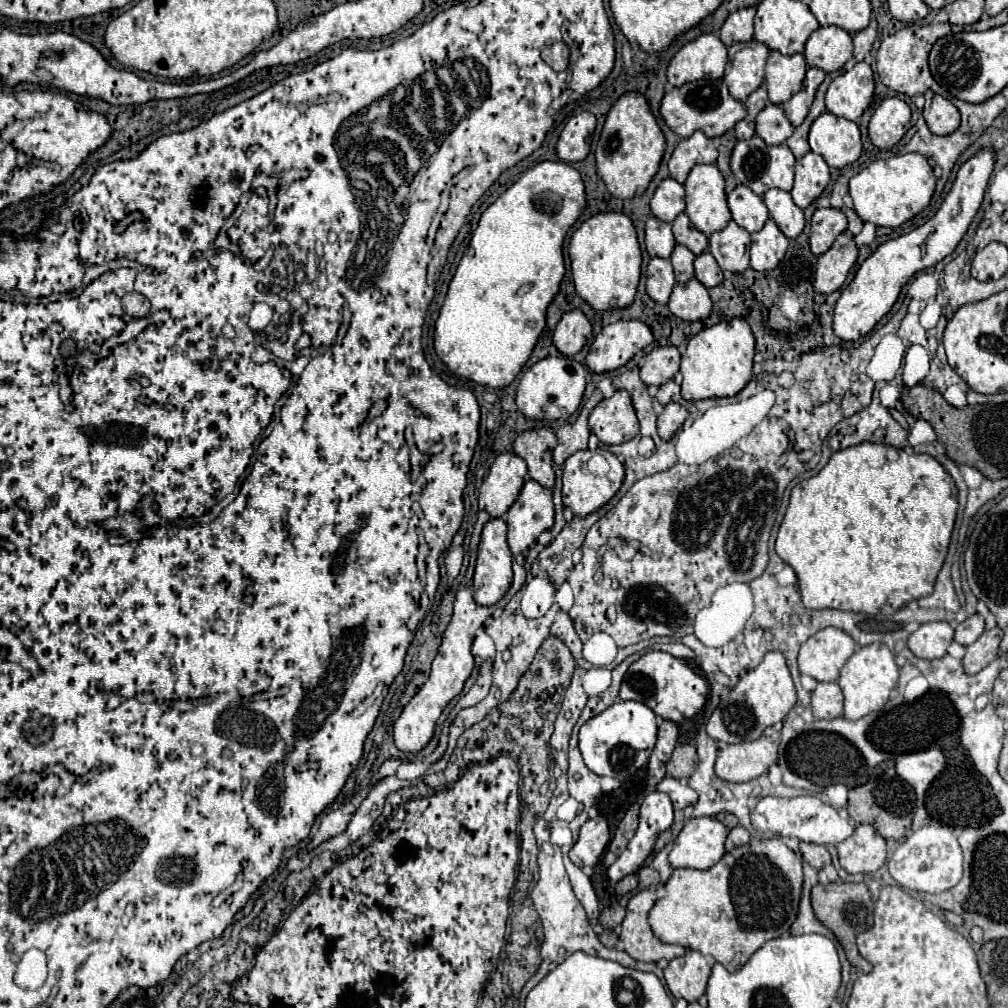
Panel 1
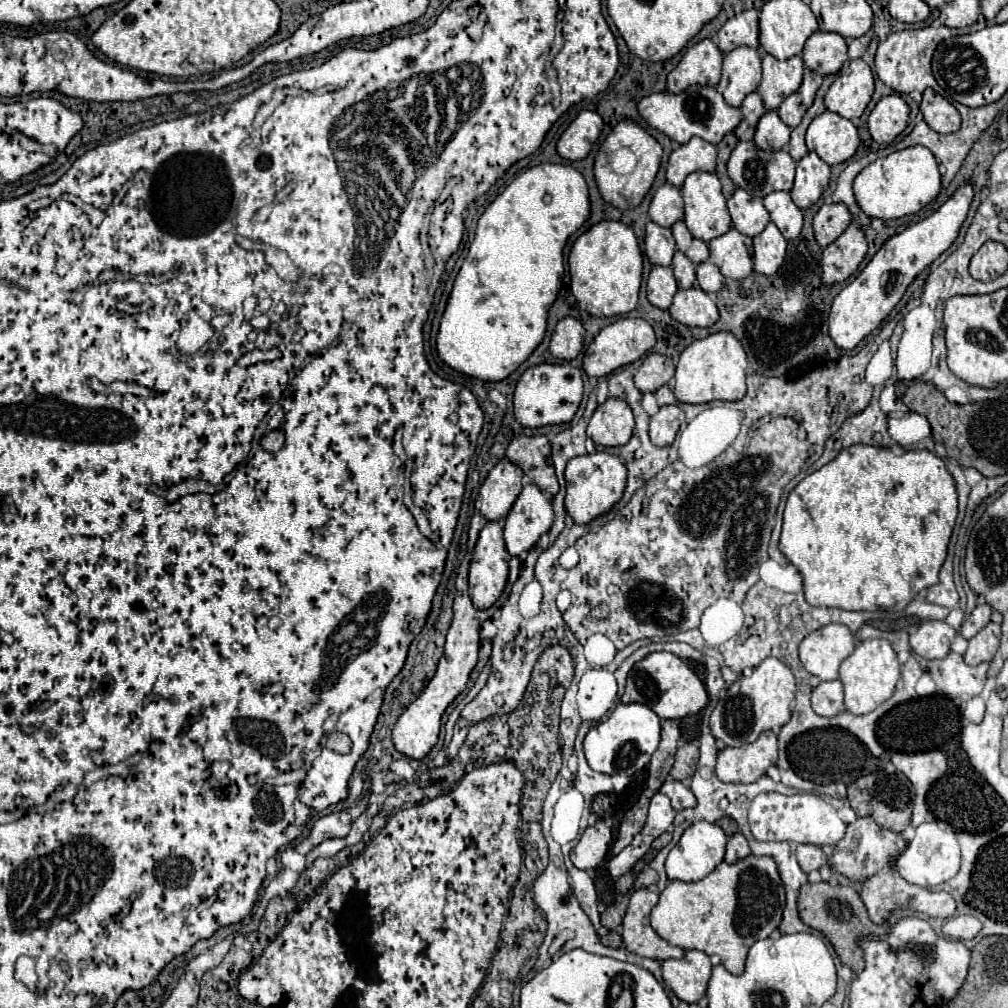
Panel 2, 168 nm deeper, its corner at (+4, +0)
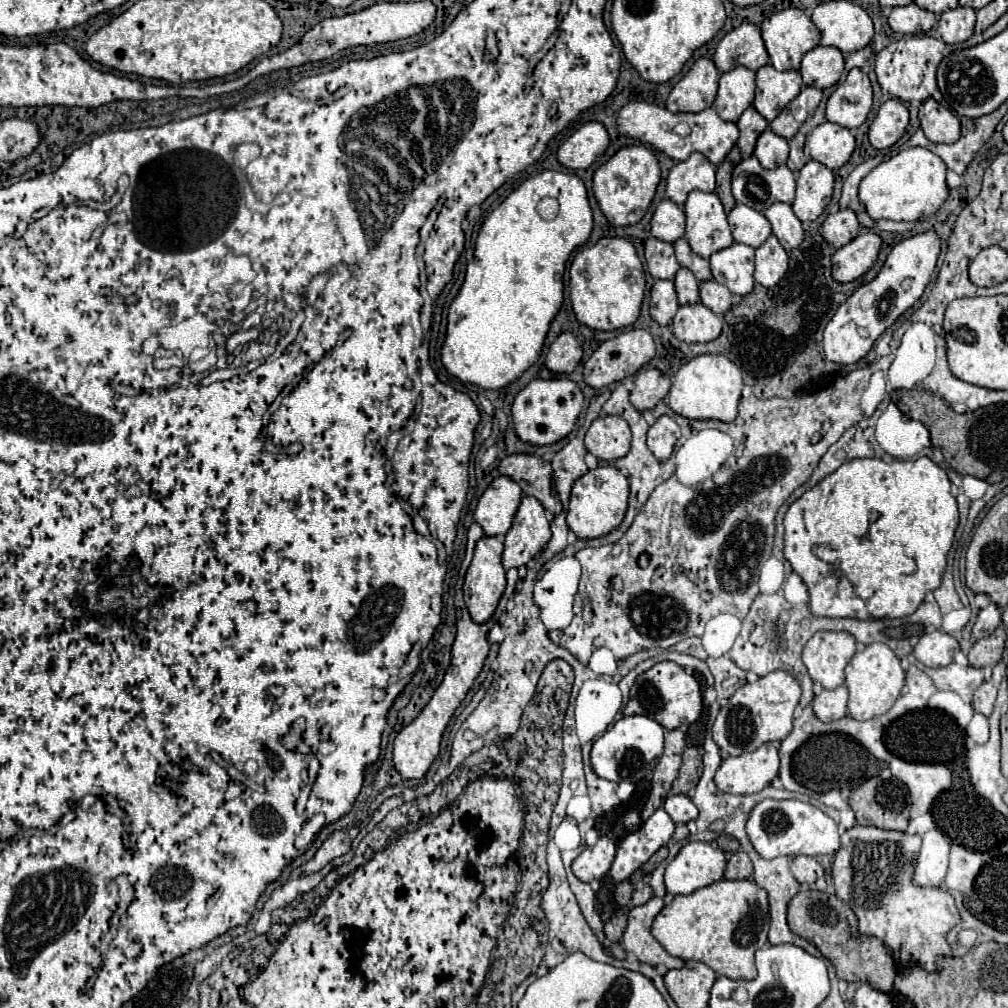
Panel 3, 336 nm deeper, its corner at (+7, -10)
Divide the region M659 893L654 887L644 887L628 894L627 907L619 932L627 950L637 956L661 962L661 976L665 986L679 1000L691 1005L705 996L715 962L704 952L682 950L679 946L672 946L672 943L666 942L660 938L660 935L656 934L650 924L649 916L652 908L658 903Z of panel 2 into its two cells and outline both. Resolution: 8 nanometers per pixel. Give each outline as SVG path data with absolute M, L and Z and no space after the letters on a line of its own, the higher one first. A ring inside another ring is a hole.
M644 887L628 894L619 932L627 950L662 963L663 960L683 958L685 950L660 938L650 924L650 911L658 903L659 893L654 887Z
M687 950L683 958L663 960L661 976L679 1000L691 1005L705 996L714 964L704 952Z

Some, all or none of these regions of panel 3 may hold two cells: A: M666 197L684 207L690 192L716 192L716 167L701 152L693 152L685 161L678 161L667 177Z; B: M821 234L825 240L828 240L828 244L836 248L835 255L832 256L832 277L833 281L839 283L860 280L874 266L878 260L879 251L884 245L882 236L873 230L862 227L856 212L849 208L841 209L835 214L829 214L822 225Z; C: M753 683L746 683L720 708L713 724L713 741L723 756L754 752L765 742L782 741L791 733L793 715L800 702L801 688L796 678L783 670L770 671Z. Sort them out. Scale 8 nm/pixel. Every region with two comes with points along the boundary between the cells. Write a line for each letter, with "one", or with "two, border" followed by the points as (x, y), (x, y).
A: one
B: two, border (862, 227), (852, 240), (836, 249)
C: one

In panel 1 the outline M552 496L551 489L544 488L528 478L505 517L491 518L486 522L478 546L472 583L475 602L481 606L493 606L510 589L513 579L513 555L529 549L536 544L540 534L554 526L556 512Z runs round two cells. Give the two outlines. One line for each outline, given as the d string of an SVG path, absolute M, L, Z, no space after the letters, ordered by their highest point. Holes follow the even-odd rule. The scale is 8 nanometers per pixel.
M527 479L520 495L504 517L507 541L512 554L521 554L536 544L538 537L554 526L552 490Z
M491 518L483 527L478 557L476 559L476 571L473 576L473 596L475 602L481 606L493 606L498 602L512 584L513 554L507 541L507 525L504 518Z

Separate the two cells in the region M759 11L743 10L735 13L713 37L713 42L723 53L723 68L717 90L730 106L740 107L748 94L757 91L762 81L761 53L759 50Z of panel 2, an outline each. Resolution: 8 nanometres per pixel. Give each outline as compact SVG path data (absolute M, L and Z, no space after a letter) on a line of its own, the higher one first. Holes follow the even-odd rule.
M743 10L735 13L713 37L713 42L725 56L737 46L750 46L759 49L759 11Z
M737 46L723 57L721 80L717 90L730 106L740 107L748 94L757 91L762 81L762 51L750 46Z

